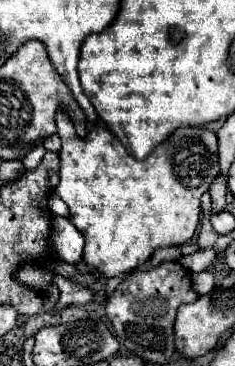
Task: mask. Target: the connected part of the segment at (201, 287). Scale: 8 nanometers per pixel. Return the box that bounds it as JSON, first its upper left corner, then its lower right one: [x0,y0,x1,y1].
[192,271,214,295]

